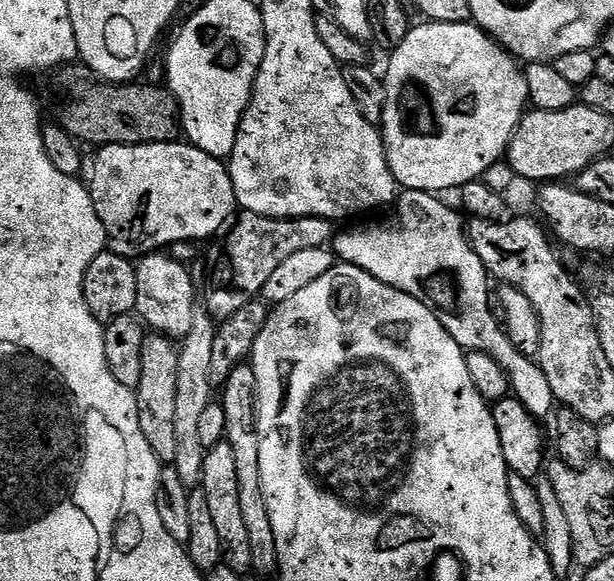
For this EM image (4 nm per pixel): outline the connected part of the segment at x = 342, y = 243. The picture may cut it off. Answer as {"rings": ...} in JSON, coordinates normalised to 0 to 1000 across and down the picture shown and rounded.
{"rings":[[[660,329],[643,351],[642,370],[629,384],[575,391],[557,404],[554,399],[541,413],[539,430],[554,451],[578,456],[630,492],[695,525],[695,532],[715,546],[721,566],[728,566],[759,606],[793,608],[793,614],[805,618],[829,651],[834,685],[847,690],[852,704],[875,723],[888,725],[904,707],[891,642],[884,642],[879,623],[858,616],[832,594],[805,530],[803,535],[796,530],[800,475],[787,449],[780,449],[754,384],[751,391],[752,372],[744,372],[728,351],[712,343],[717,341],[697,329]]]}

